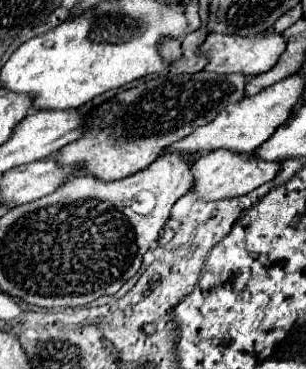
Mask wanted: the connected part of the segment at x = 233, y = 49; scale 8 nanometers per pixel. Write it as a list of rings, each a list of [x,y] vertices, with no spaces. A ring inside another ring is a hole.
[[[259,32],[259,34],[251,34],[251,36],[209,34],[209,38],[201,46],[201,50],[209,56],[209,64],[205,68],[207,72],[215,72],[215,74],[241,72],[245,76],[257,76],[277,64],[277,60],[285,52],[285,46],[287,46],[287,40],[283,38],[283,34],[277,34],[277,32]]]

